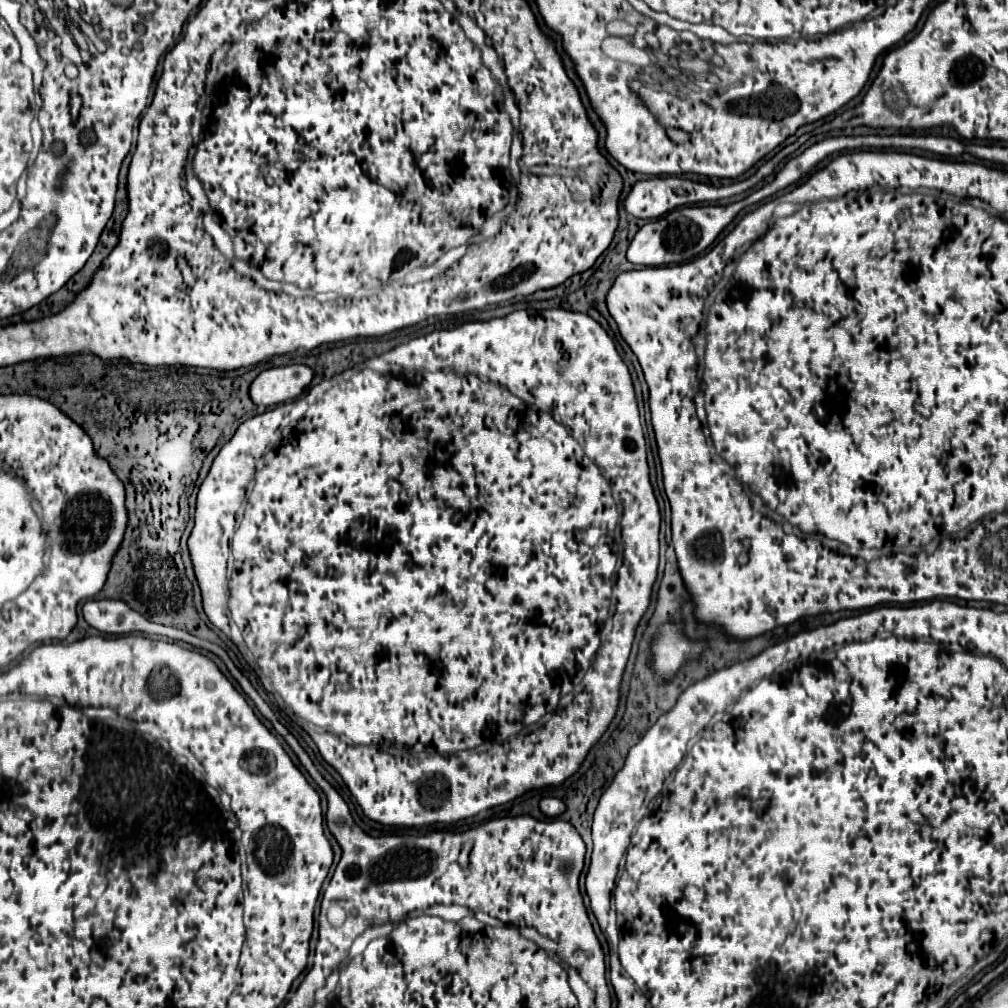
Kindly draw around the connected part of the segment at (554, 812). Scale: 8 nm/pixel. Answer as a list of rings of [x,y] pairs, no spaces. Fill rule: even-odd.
[[[544,798],[544,800],[540,802],[540,810],[542,810],[546,816],[556,818],[556,816],[560,816],[560,814],[566,812],[566,804],[564,804],[562,800],[558,800],[558,798]]]

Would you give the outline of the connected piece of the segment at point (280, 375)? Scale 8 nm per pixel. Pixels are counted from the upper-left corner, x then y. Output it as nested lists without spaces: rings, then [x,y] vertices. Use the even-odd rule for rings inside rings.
[[[290,364],[268,368],[258,374],[250,386],[250,398],[254,404],[268,408],[280,402],[298,398],[312,382],[314,370],[304,364]]]

